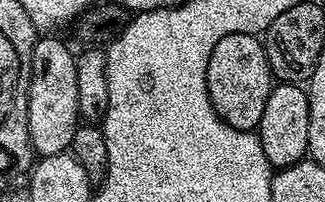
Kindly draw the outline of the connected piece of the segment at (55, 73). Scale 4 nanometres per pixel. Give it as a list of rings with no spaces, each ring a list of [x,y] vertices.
[[[43,34],[31,47],[31,81],[27,95],[29,138],[36,157],[56,156],[67,152],[73,134],[81,127],[77,98],[77,56],[70,52],[55,34]]]

